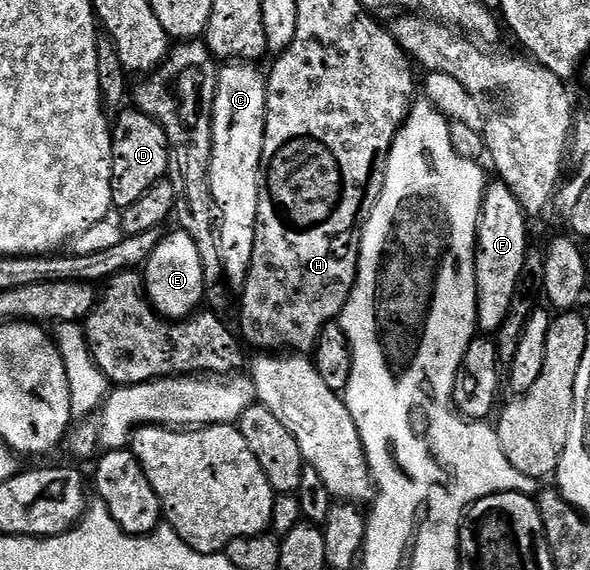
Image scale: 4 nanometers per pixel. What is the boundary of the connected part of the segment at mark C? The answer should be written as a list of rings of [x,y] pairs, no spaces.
[[[239,60],[219,67],[216,79],[216,104],[212,112],[212,171],[210,188],[212,201],[218,211],[218,233],[220,236],[220,259],[224,261],[224,276],[229,287],[243,287],[250,272],[250,260],[254,260],[254,240],[258,224],[258,200],[262,185],[264,165],[264,133],[266,132],[266,100],[268,80],[265,71],[256,64],[245,64]]]

